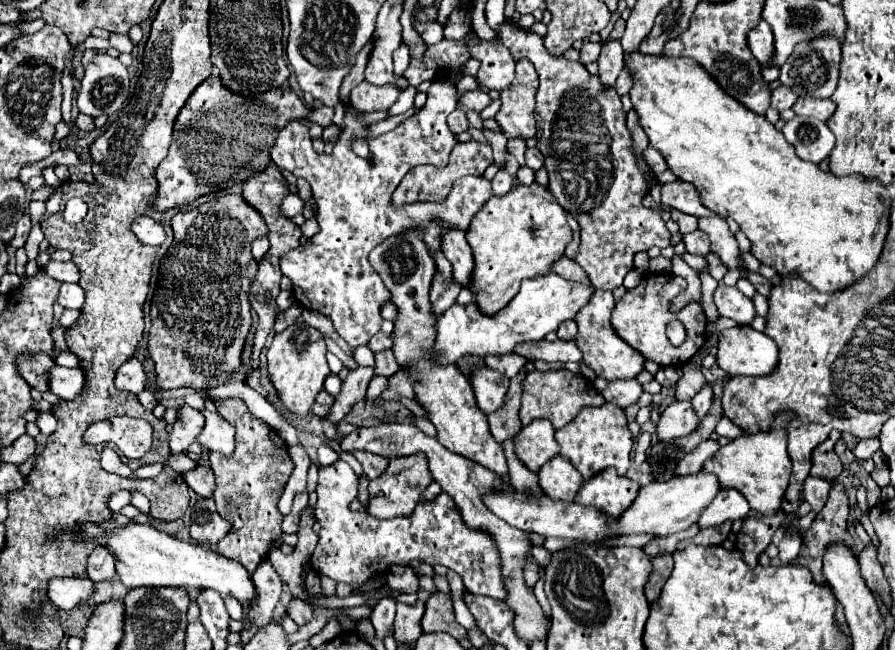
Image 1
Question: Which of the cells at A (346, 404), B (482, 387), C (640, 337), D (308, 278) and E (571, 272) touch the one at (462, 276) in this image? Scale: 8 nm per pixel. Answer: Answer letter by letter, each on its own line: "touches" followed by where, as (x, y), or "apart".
A: apart
B: apart
C: apart
D: touches (446, 231)
E: apart

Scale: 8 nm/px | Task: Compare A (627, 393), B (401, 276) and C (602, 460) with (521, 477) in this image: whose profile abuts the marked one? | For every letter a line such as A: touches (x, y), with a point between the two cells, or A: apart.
A: apart
B: touches (506, 460)
C: apart

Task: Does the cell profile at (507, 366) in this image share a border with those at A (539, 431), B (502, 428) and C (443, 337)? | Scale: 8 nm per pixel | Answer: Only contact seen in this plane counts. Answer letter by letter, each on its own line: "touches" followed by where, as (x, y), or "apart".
A: apart
B: touches (517, 374)
C: touches (498, 354)

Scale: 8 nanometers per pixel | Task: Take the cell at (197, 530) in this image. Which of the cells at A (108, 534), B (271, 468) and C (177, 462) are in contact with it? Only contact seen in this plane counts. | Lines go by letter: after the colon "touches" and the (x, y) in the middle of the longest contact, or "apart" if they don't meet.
A: touches (205, 545)
B: touches (224, 518)
C: apart

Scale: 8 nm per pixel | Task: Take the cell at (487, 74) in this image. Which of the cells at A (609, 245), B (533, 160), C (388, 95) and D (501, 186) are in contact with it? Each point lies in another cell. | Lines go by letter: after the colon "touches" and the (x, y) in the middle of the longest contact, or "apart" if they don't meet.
A: touches (507, 50)
B: apart
C: apart
D: apart

